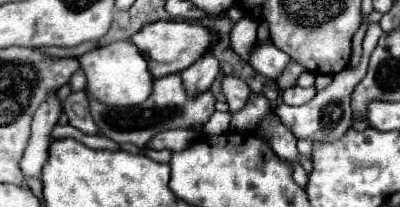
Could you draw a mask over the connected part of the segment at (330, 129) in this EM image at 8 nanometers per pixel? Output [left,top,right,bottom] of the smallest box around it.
[275,23,383,141]

